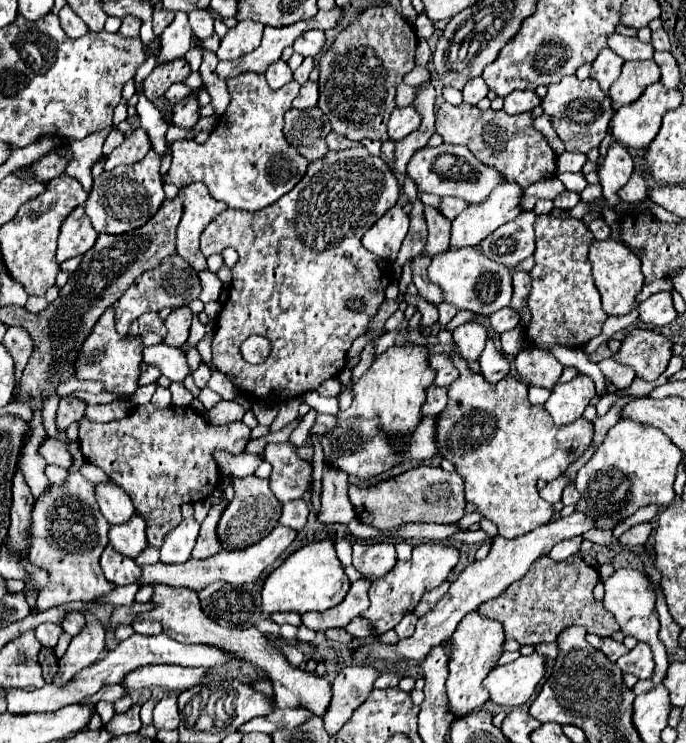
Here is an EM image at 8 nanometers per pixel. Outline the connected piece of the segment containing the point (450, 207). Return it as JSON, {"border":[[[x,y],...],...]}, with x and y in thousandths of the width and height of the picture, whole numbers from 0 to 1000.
{"border":[[[644,266],[644,272],[641,272],[638,280],[641,280],[641,285],[644,285],[650,293],[662,296],[673,283],[682,280],[682,272],[676,272],[676,269],[671,269],[671,266]]]}

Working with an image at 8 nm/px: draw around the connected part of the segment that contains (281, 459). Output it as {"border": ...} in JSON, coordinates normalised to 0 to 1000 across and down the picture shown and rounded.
{"border":[[[426,595],[388,598],[388,619],[397,624],[394,659],[408,678],[455,665],[455,627],[434,614]]]}

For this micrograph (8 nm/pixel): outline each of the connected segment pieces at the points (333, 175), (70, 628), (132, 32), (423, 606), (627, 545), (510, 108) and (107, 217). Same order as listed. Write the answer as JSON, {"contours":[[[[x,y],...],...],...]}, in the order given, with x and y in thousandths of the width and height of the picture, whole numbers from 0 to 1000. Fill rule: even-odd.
{"contours":[[[[525,197],[525,199],[510,199],[510,202],[478,205],[472,213],[455,218],[455,221],[449,223],[443,240],[440,240],[414,266],[408,266],[408,269],[399,272],[397,277],[391,277],[391,280],[385,280],[385,283],[376,283],[376,285],[370,285],[370,288],[367,288],[367,285],[356,285],[356,283],[329,283],[329,285],[324,285],[312,299],[306,299],[306,301],[300,304],[300,310],[294,312],[294,323],[292,323],[292,336],[294,336],[300,345],[318,342],[318,339],[324,339],[324,336],[332,334],[332,331],[344,334],[344,339],[347,339],[347,345],[350,345],[347,353],[344,353],[344,358],[338,361],[338,371],[341,371],[341,374],[338,374],[335,404],[329,406],[329,412],[324,415],[324,420],[321,420],[321,425],[318,425],[318,431],[315,431],[318,444],[315,444],[312,458],[309,458],[309,476],[312,476],[312,485],[309,485],[309,487],[312,487],[312,493],[315,493],[321,501],[327,501],[332,509],[341,506],[344,522],[362,525],[362,530],[373,533],[373,538],[379,538],[379,541],[388,541],[388,544],[408,544],[408,541],[414,541],[414,538],[420,538],[420,536],[437,533],[440,528],[461,525],[472,511],[478,511],[478,509],[484,509],[484,506],[493,506],[493,503],[501,498],[507,468],[513,466],[513,460],[516,460],[522,452],[528,452],[528,450],[534,447],[539,428],[548,423],[551,412],[560,406],[560,390],[563,390],[563,385],[571,380],[571,358],[566,358],[566,355],[557,353],[548,342],[542,342],[539,336],[534,336],[534,334],[528,331],[525,323],[528,323],[531,312],[534,312],[554,291],[560,291],[560,288],[577,275],[580,261],[583,261],[583,250],[580,250],[580,245],[577,245],[574,231],[566,226],[566,221],[563,221],[554,210],[542,210],[531,197]],[[504,339],[510,339],[510,347],[501,347]],[[513,404],[525,404],[525,406],[531,409],[531,415],[528,415],[528,417],[510,417],[507,409],[510,409]],[[370,450],[385,452],[385,455],[397,463],[394,479],[391,479],[385,487],[373,490],[373,493],[370,493],[370,490],[362,490],[362,487],[353,482],[353,476],[350,476],[353,460],[362,458],[362,455],[370,452]]],[[[102,824],[102,826],[93,832],[93,837],[90,837],[90,845],[93,845],[102,856],[114,856],[114,853],[122,848],[122,843],[125,843],[125,834],[122,834],[122,829],[120,829],[117,824]]],[[[184,22],[178,27],[178,35],[175,35],[172,46],[178,51],[201,51],[201,40],[204,40],[204,27],[195,24],[195,22]]],[[[650,781],[650,783],[644,783],[638,791],[633,791],[633,794],[627,794],[624,799],[618,799],[618,805],[612,808],[612,813],[606,816],[606,826],[609,829],[615,829],[615,824],[624,824],[624,821],[630,821],[633,816],[636,816],[636,810],[653,797],[653,791],[656,791],[656,783]]],[[[939,703],[939,705],[927,705],[921,708],[918,713],[913,713],[907,721],[904,721],[904,732],[910,740],[921,740],[927,735],[939,735],[945,721],[950,716],[950,705],[948,703]]],[[[749,121],[735,132],[735,151],[761,153],[761,151],[773,151],[784,140],[787,140],[787,132],[776,121]]],[[[219,202],[210,215],[192,223],[172,223],[160,231],[149,231],[137,242],[137,253],[128,264],[128,272],[122,275],[122,283],[143,315],[178,315],[210,304],[210,299],[227,288],[236,272],[239,256],[233,237],[233,210]]]]}

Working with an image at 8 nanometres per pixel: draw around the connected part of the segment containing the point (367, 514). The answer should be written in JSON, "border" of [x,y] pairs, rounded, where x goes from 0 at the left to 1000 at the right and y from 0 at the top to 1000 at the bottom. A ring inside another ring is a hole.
{"border":[[[606,627],[574,643],[566,643],[539,654],[507,651],[507,670],[516,678],[519,694],[554,713],[577,711],[589,703],[636,703],[662,705],[676,694],[676,649],[665,635],[647,635],[644,630]]]}

